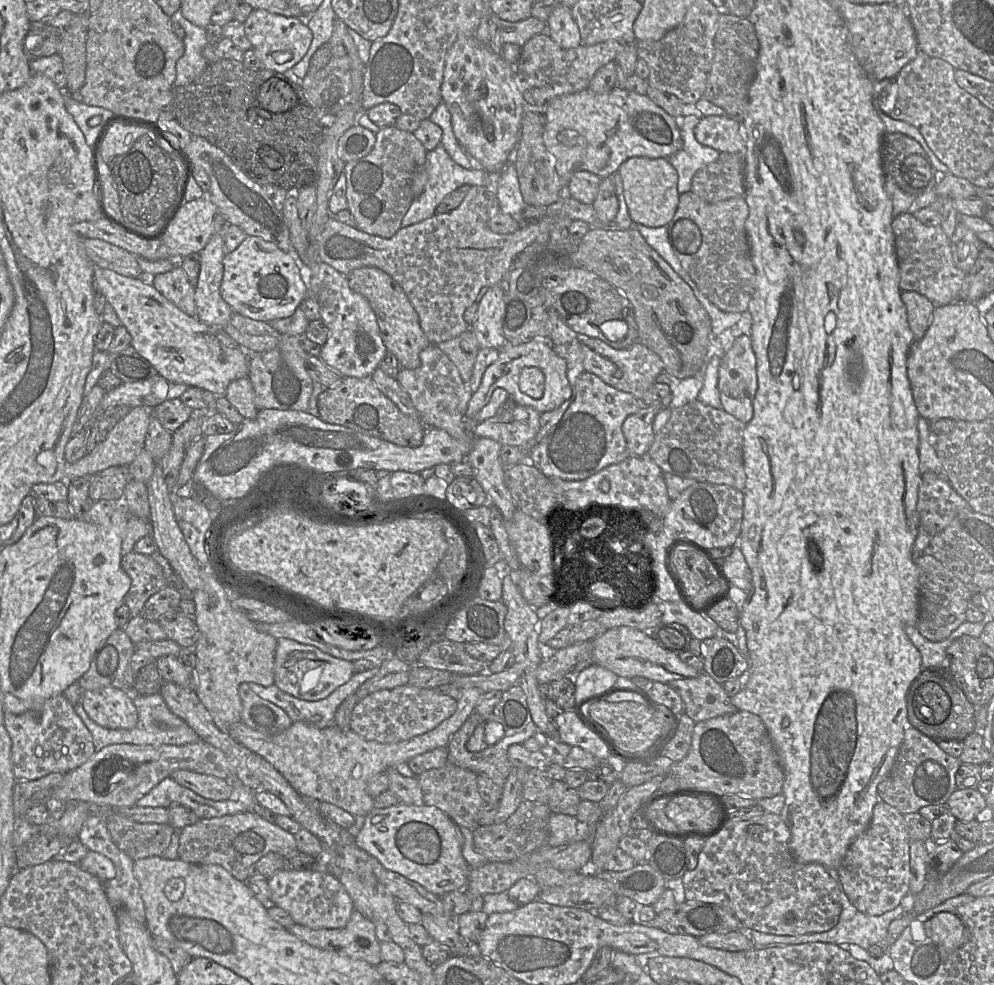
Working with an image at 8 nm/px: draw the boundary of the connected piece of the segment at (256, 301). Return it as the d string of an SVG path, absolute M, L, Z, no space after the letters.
M247 236L242 243L223 258L223 278L220 295L232 308L253 320L271 322L290 317L307 297L307 274L293 256L279 249L274 243L256 236Z

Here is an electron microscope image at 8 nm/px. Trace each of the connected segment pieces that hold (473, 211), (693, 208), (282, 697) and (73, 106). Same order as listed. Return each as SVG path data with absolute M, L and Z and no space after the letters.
M618 172L612 176L619 209L615 219L609 224L598 220L593 205L568 196L547 206L546 213L539 222L521 226L510 234L497 234L488 226L490 219L500 211L494 189L471 186L456 209L401 227L391 238L370 235L331 216L318 237L318 260L345 276L362 267L376 267L390 275L401 286L418 314L421 329L428 342L438 344L456 338L470 329L464 320L464 313L476 301L481 289L505 283L517 255L537 237L549 234L557 220L568 217L605 230L629 229L632 219L624 197L622 178Z
M690 190L679 195L677 210L667 225L669 242L681 265L698 289L725 312L745 312L755 288L746 231L748 214L744 196L709 203Z
M375 667L368 671L355 673L345 684L335 689L328 697L317 701L298 699L280 690L275 684L264 687L248 683L251 690L260 698L267 700L284 710L292 722L302 721L317 728L333 725L339 705L368 679L379 671Z
M67 89L62 90L66 110L82 131L89 147L95 141L103 124L111 117L112 112L97 106L89 106L82 101L72 98Z

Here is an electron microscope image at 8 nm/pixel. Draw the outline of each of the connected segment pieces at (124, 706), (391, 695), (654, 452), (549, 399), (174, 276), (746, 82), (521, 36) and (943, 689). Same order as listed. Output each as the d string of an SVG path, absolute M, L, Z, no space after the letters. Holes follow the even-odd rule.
M114 687L84 691L81 702L88 716L108 729L132 729L138 712L130 693Z
M406 684L373 692L358 702L351 714L351 730L365 740L397 743L434 729L456 709L457 701L450 696Z
M694 400L681 407L672 409L671 416L666 425L655 434L653 444L648 450L647 457L653 460L660 467L663 473L670 473L682 478L691 478L697 482L727 485L743 492L746 484L746 474L743 464L743 435L745 427L745 423L732 416L731 414L725 412L722 408L716 409L712 406L702 403L701 401Z
M533 339L520 345L513 345L506 341L505 346L500 350L498 359L486 369L478 390L473 393L468 403L465 419L470 429L475 425L475 416L489 403L494 390L498 388L506 390L516 404L530 407L540 414L557 409L571 396L566 361L555 354L548 339ZM527 367L536 367L544 374L545 389L540 399L529 397L519 388L520 374Z
M180 265L168 272L154 275L153 286L170 302L188 316L197 317L195 290Z
M721 13L714 38L714 57L709 71L704 97L742 123L748 111L749 88L755 77L759 42L749 17Z
M496 15L490 17L500 32L503 44L512 43L522 47L530 38L547 30L547 22L533 16L518 22L502 20Z
M947 659L944 666L933 666L933 667L926 667L921 670L919 675L911 682L907 693L906 693L906 705L907 705L907 716L908 716L908 724L926 736L930 737L936 742L940 741L949 741L949 740L957 740L961 741L963 738L967 737L969 734L975 731L975 706L967 699L966 695L959 687L955 677L953 676L952 672L950 671L949 667L947 666Z

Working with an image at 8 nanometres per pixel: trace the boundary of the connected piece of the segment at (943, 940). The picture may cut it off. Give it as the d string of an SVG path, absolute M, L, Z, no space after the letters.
M941 912L925 922L926 936L948 949L958 949L968 940L968 930L955 914Z

